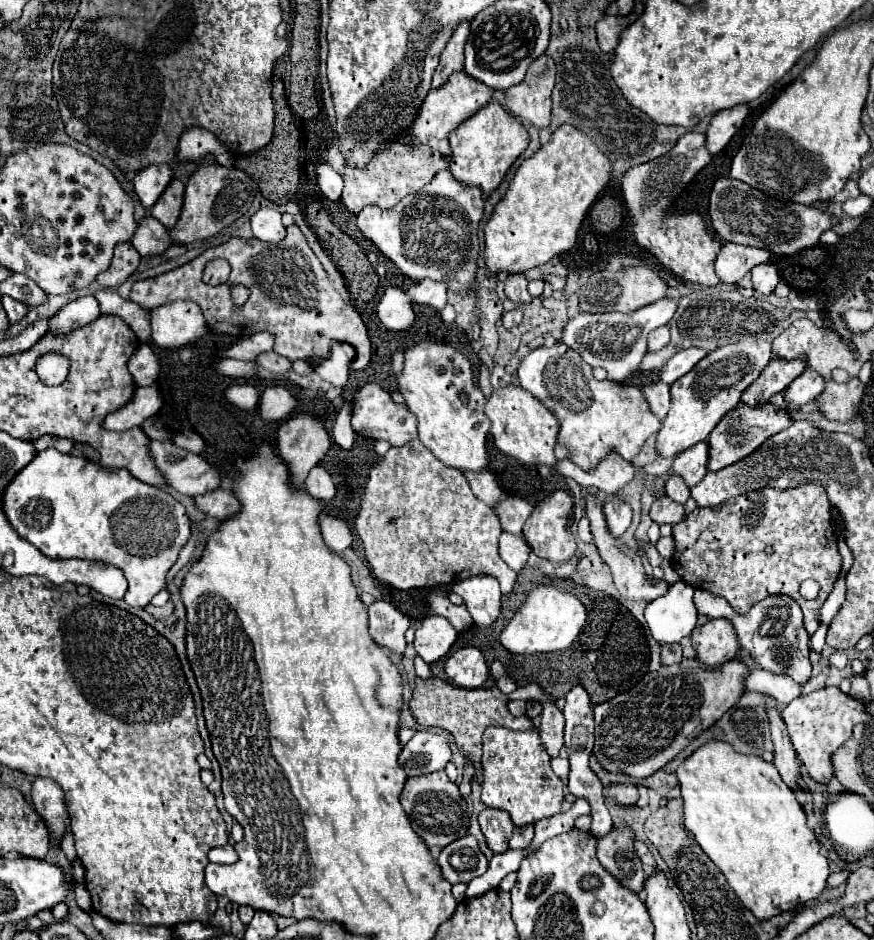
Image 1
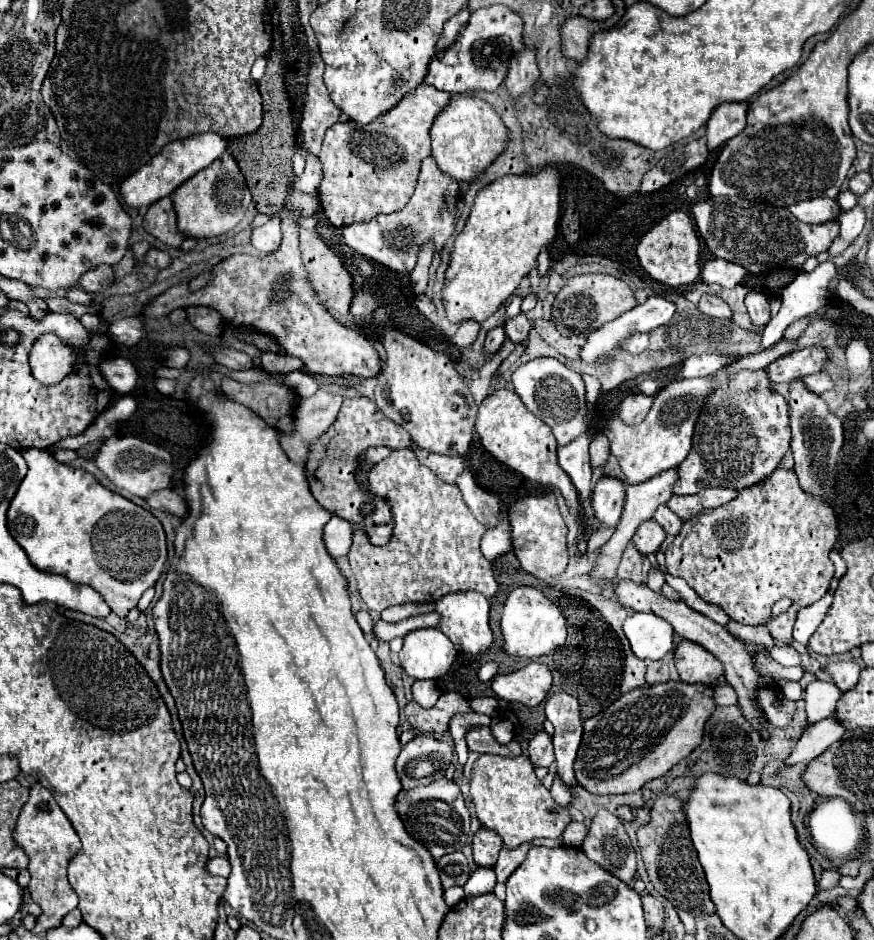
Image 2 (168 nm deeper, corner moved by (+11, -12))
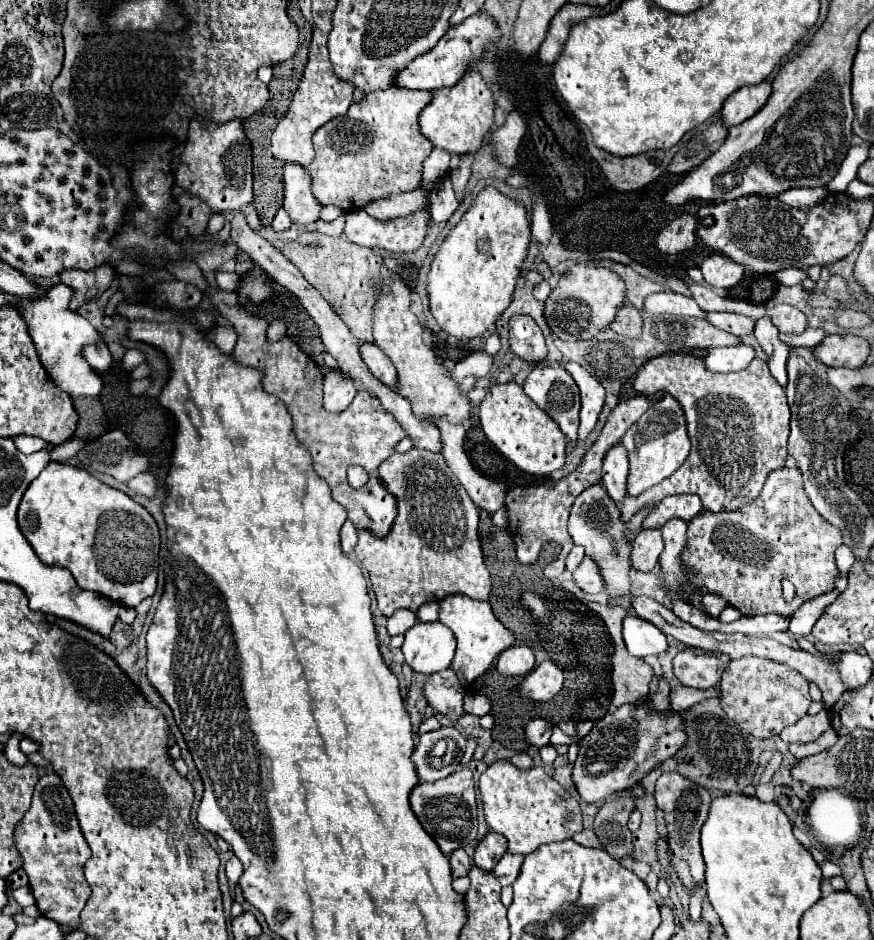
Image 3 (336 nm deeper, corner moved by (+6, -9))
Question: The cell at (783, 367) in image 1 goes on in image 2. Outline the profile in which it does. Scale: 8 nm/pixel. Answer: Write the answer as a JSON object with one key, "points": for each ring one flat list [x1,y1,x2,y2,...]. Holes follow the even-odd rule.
{"points":[[818,347,798,349,770,363,766,367,766,373,772,385,778,385,782,381,792,383,794,379,804,379,806,375,818,373,824,367,824,361,826,361,826,353]]}

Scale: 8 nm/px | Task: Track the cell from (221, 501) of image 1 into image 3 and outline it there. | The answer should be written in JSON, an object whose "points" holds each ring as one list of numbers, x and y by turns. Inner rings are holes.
{"points":[[141,472,135,478,127,482,127,486,137,494,137,496,153,496,155,494,155,478,151,472]]}

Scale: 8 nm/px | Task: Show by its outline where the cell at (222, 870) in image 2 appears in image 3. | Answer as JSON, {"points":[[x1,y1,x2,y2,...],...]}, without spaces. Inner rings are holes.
{"points":[[231,856,231,858,227,860,227,878,229,878,229,882,237,884,237,880,239,880,241,874,243,874,243,866,241,866,241,862,239,862,235,856]]}

